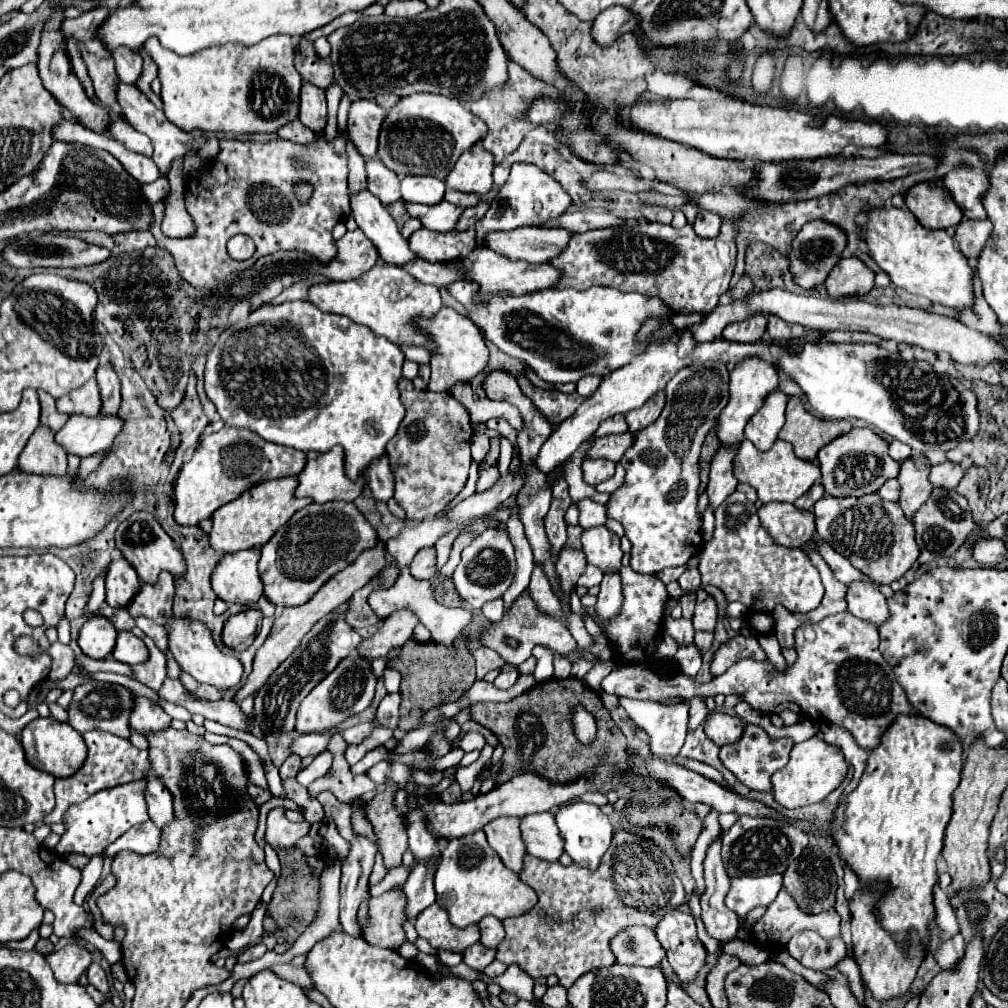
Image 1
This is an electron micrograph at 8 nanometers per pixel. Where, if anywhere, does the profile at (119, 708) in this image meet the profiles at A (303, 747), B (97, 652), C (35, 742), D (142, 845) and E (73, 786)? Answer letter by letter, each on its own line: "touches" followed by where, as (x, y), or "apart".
A: apart
B: apart
C: touches (74, 728)
D: apart
E: touches (107, 732)

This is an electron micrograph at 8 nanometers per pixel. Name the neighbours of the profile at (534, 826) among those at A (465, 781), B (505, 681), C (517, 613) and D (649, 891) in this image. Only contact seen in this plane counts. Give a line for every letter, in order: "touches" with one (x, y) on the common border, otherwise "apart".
A: apart
B: apart
C: apart
D: touches (541, 858)

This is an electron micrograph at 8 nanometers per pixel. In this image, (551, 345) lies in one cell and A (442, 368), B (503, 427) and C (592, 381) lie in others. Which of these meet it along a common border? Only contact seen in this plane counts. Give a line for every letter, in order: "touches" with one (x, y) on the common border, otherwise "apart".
A: touches (474, 322)
B: apart
C: touches (590, 374)

